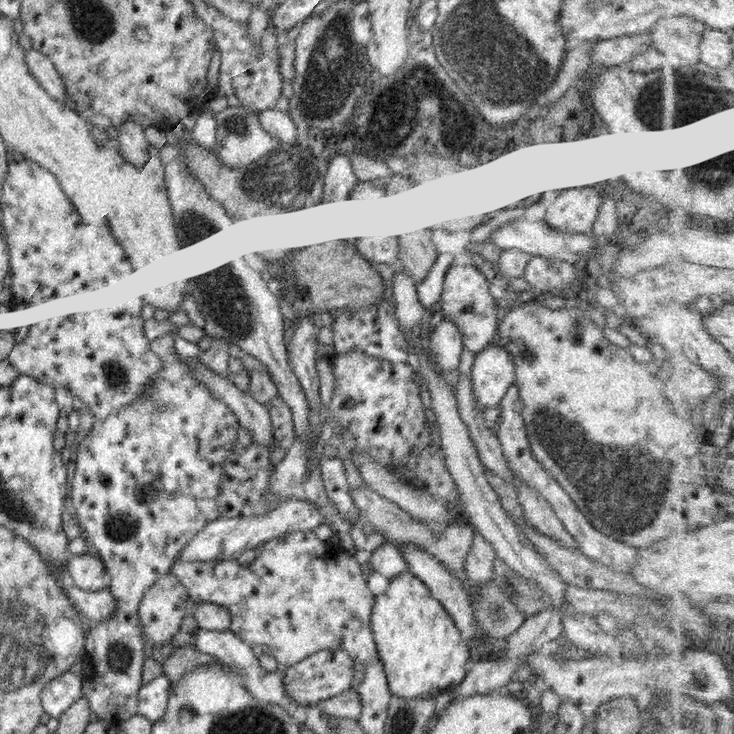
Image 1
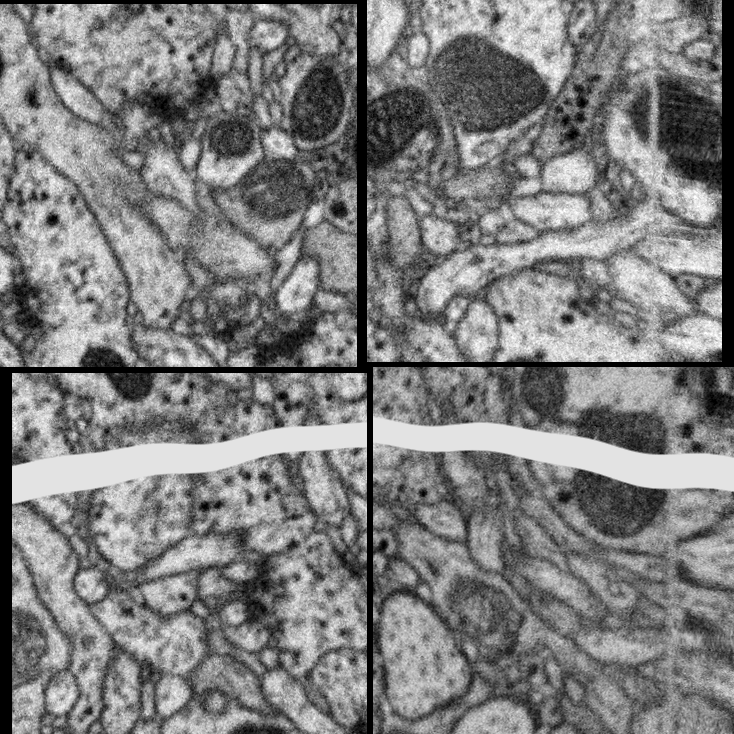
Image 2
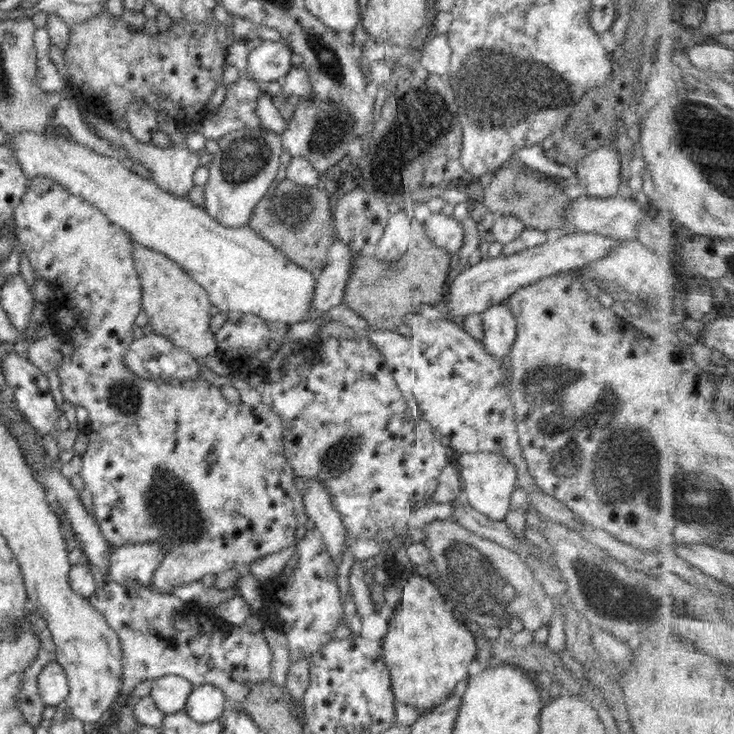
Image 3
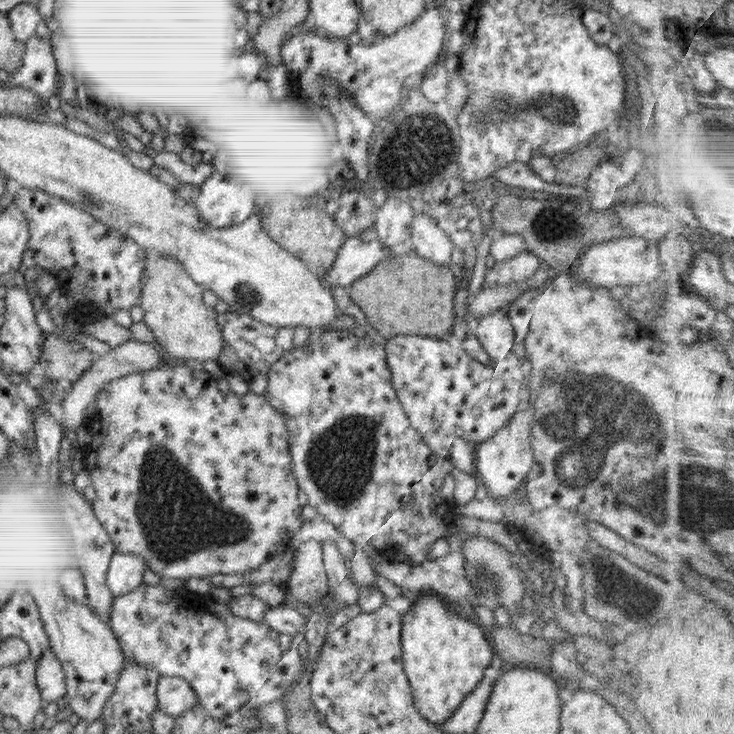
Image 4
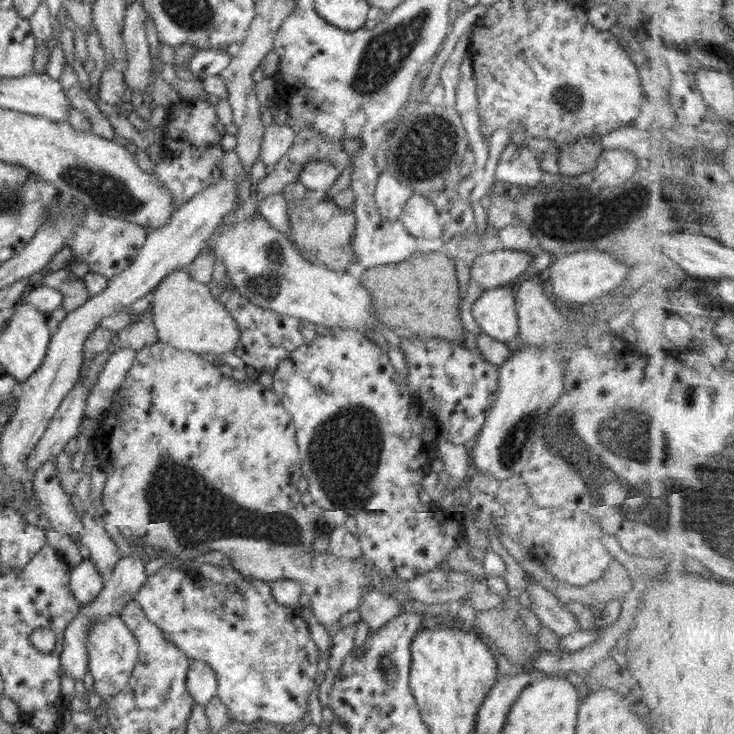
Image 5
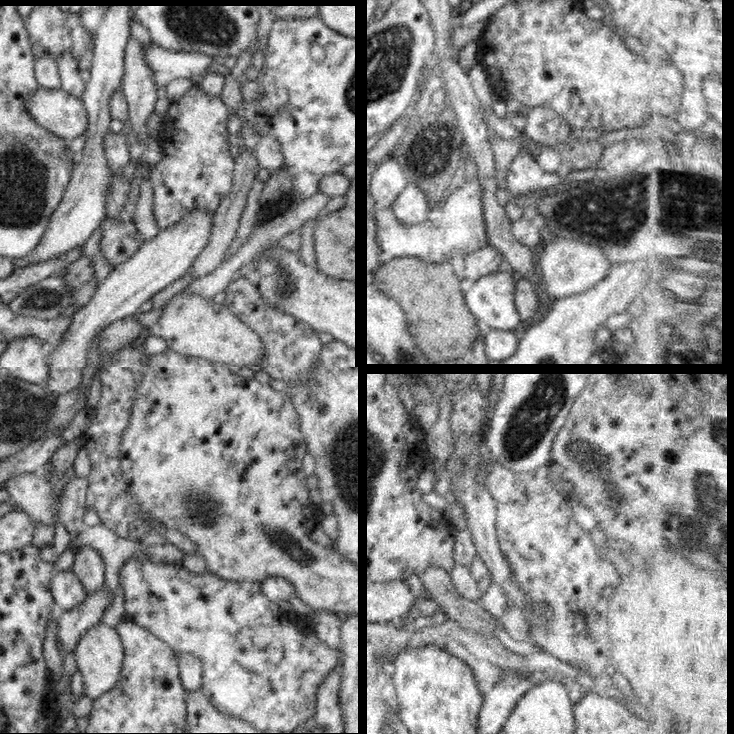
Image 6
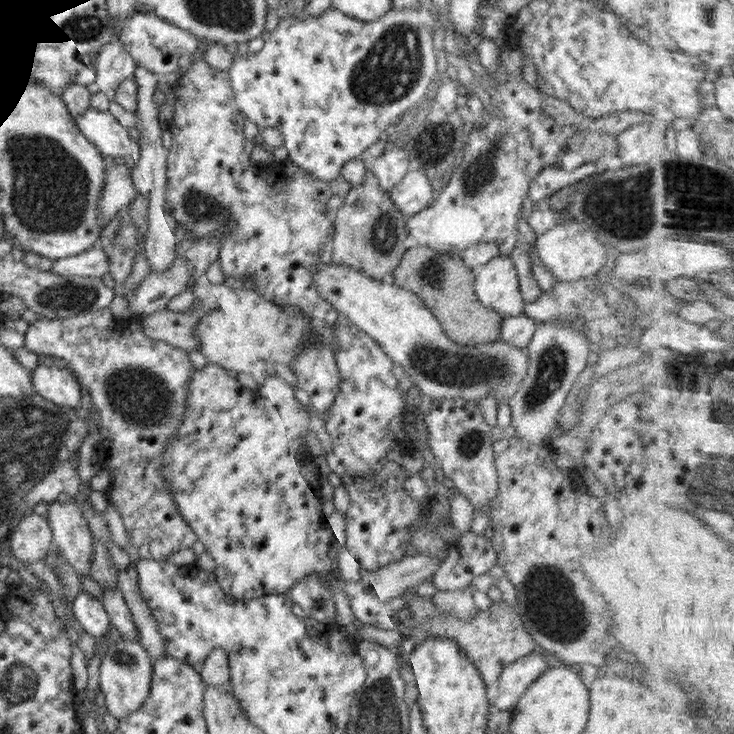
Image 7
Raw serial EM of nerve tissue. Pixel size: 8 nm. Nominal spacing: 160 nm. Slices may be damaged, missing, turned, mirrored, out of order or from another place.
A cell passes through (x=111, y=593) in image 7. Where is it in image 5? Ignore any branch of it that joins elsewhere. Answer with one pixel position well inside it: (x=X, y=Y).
(x=49, y=492)

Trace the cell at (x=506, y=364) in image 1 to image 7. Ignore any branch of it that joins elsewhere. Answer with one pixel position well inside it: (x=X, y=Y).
(x=497, y=285)

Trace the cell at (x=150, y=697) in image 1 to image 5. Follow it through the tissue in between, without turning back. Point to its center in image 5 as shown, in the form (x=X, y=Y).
(x=201, y=681)

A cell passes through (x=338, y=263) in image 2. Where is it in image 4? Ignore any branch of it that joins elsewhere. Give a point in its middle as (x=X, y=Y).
(x=407, y=296)

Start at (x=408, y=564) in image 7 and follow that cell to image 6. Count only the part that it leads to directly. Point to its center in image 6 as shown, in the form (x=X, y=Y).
(x=220, y=458)

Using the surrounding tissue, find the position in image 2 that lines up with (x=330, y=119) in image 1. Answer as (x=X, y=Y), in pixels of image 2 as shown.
(x=317, y=137)

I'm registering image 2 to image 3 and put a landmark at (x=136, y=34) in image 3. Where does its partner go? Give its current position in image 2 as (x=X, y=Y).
(x=126, y=9)

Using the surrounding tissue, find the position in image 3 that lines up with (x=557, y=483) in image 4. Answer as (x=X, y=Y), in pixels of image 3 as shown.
(x=550, y=483)

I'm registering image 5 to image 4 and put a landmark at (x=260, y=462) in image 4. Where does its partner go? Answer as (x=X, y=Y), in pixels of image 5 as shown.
(x=257, y=452)

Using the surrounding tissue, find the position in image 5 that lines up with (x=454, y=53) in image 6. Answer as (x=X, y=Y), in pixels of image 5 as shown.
(x=456, y=57)

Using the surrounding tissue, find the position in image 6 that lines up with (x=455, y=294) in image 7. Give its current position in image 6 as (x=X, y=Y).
(x=450, y=304)

